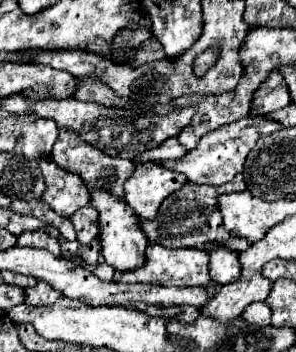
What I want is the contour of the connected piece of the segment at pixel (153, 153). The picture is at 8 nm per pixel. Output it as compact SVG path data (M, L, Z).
M172 137L172 139L166 139L160 147L150 149L150 151L146 151L146 153L138 155L134 161L136 161L136 163L140 163L140 161L164 161L164 159L178 159L178 157L180 157L180 153L186 153L186 149L178 143L178 139L176 139L176 137Z

